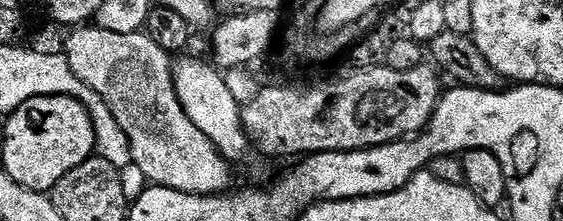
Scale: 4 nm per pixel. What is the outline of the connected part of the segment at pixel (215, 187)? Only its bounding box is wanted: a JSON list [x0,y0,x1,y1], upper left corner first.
[65,26,231,196]

